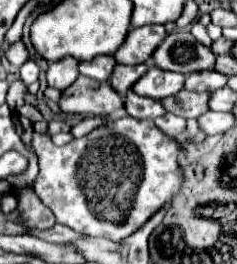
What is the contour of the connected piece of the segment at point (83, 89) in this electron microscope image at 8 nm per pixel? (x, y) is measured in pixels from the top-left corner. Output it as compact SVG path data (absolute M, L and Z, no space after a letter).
M78 77L68 91L62 91L60 109L76 115L110 115L124 107L120 93L110 83L92 81L90 77Z

